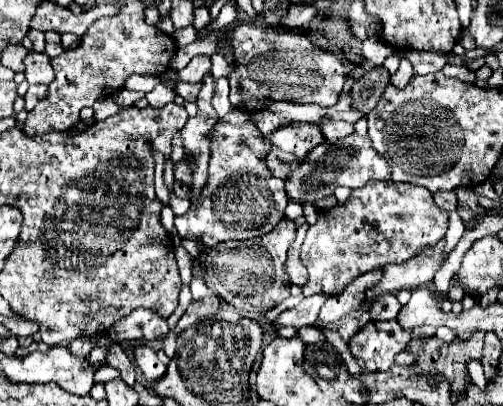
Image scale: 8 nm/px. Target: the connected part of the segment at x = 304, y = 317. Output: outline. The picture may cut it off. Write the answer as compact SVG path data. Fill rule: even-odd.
M313 295L313 297L307 297L303 303L299 303L297 307L283 311L271 323L271 331L279 331L279 327L295 327L295 329L301 329L301 327L315 325L315 321L319 317L319 309L325 303L325 299L327 299L325 295Z

